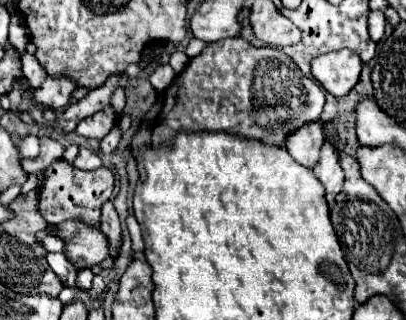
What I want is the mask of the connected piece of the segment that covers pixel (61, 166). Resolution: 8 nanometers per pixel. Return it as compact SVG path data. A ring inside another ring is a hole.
M57 160L45 172L45 182L39 190L39 212L49 224L59 224L65 220L81 220L91 228L99 228L101 206L113 196L113 172L105 166L99 170L79 170L65 160Z

